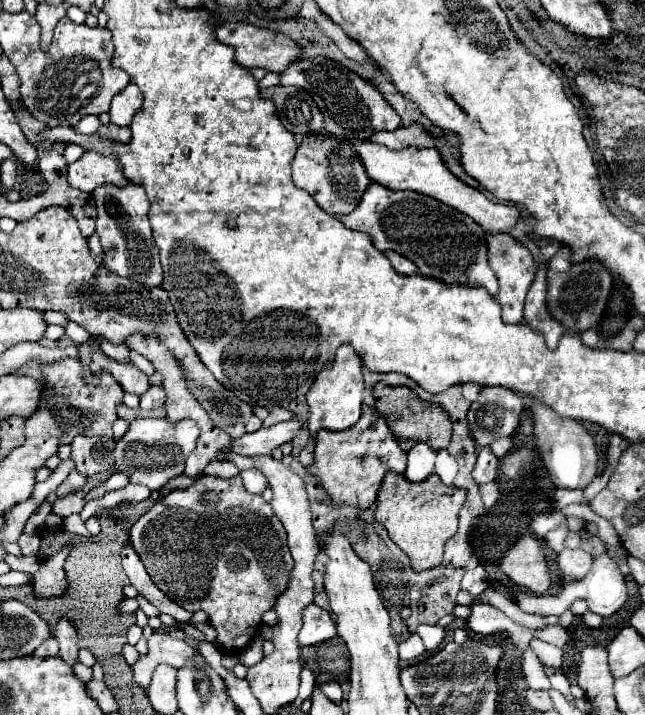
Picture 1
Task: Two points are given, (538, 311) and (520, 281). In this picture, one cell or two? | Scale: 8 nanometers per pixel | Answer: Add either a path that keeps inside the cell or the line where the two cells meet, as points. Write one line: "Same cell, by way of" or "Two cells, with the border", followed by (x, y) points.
Two cells, with the border (524, 321), (523, 315), (526, 296), (528, 290), (530, 289), (530, 286), (532, 285), (532, 282), (534, 281), (537, 272), (537, 265)

